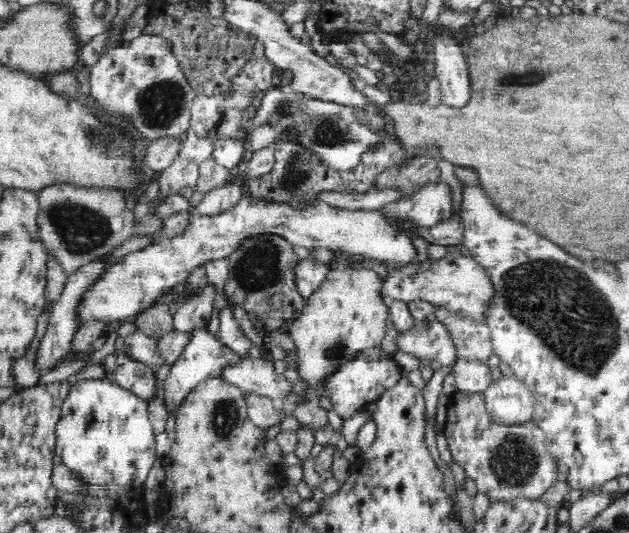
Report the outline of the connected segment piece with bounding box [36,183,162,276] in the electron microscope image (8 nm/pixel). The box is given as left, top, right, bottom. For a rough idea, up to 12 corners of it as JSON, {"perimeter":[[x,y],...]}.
{"perimeter":[[123,191],[37,192],[38,235],[71,275],[162,220],[136,220]]}

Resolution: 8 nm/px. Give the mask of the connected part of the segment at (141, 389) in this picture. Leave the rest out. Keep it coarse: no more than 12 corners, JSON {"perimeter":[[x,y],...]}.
{"perimeter":[[125,352],[104,359],[105,379],[152,400],[155,367]]}

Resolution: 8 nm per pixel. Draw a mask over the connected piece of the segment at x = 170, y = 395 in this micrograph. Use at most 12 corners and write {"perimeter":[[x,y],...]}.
{"perimeter":[[188,333],[163,382],[168,414],[200,382],[244,356],[212,336]]}

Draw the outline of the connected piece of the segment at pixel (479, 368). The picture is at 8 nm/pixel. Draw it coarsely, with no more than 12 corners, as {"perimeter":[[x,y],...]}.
{"perimeter":[[457,359],[457,391],[484,393],[492,382],[488,363]]}

